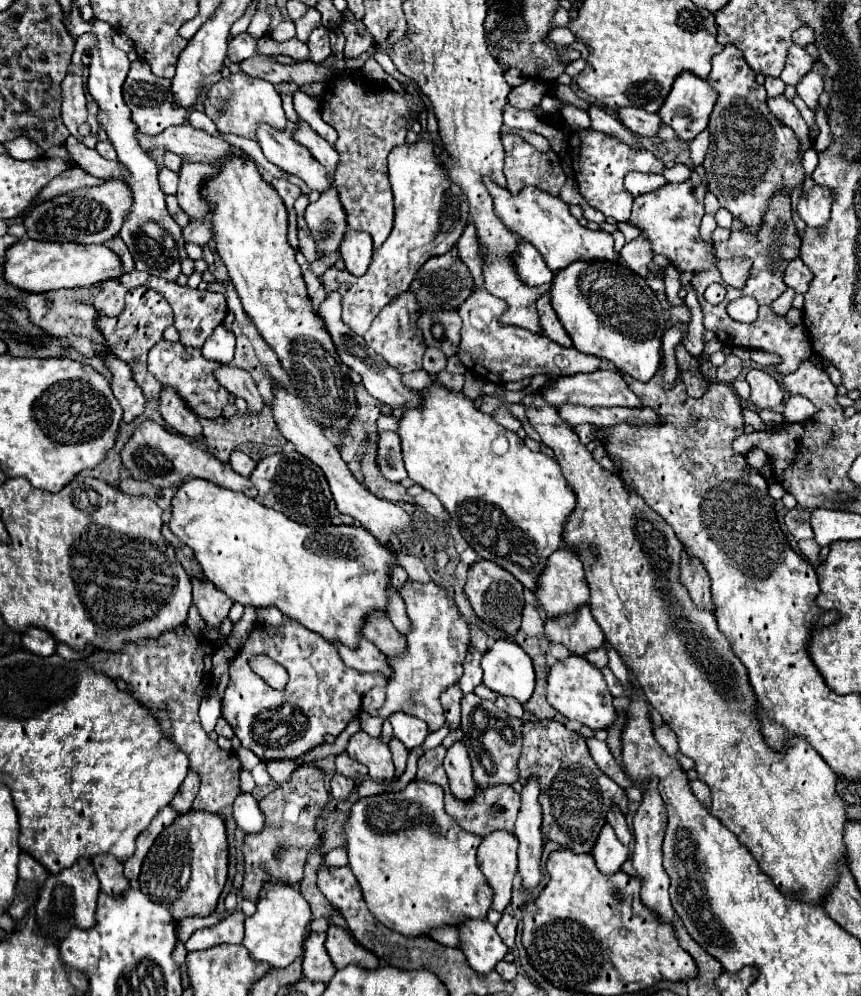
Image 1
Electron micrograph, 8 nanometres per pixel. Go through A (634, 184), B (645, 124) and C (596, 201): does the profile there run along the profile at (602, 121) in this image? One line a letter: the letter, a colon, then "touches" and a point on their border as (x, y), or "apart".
A: apart
B: touches (623, 124)
C: touches (615, 137)

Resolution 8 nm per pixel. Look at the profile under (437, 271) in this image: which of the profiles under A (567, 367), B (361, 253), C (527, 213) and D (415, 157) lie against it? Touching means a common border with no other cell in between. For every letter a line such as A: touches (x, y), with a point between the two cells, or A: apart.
A: touches (467, 298)
B: apart
C: apart
D: touches (425, 262)

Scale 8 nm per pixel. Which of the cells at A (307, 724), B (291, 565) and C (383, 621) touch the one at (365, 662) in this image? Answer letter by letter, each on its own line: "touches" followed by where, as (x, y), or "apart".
A: touches (354, 667)
B: touches (349, 646)
C: touches (374, 644)

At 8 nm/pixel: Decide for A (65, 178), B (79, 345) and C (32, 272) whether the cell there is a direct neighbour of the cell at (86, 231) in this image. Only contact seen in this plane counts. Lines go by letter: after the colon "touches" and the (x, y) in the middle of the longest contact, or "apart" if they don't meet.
A: touches (68, 191)
B: apart
C: touches (65, 242)

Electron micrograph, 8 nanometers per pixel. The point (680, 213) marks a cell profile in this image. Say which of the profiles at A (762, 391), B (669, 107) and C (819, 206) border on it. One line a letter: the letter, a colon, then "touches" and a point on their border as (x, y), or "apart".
A: apart
B: apart
C: apart

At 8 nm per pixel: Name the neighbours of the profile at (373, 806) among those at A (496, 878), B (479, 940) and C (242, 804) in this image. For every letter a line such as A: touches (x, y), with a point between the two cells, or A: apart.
A: touches (483, 873)
B: touches (469, 918)
C: apart

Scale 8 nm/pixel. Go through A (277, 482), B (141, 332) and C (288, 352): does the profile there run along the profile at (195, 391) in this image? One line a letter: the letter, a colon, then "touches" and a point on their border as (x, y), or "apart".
A: apart
B: touches (146, 365)
C: apart

